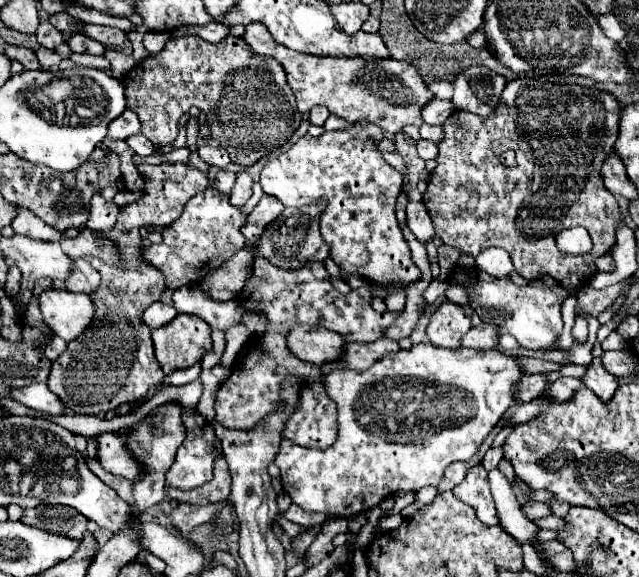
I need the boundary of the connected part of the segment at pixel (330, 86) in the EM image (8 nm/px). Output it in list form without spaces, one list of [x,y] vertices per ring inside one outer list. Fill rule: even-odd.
[[[249,23],[243,33],[245,43],[257,55],[273,57],[287,75],[287,83],[295,93],[297,109],[301,113],[309,111],[315,105],[325,105],[329,113],[343,117],[349,123],[367,119],[369,123],[379,125],[383,131],[397,133],[405,125],[421,127],[421,105],[433,99],[433,93],[427,89],[425,81],[413,65],[405,65],[395,59],[377,59],[377,57],[321,57],[307,55],[277,45],[269,31],[259,23]]]

